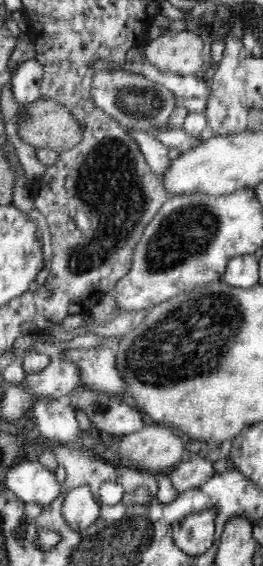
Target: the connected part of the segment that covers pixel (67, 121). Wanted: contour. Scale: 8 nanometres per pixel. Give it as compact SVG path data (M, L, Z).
M38 98L21 108L18 137L36 150L70 150L82 140L73 115L51 98Z

